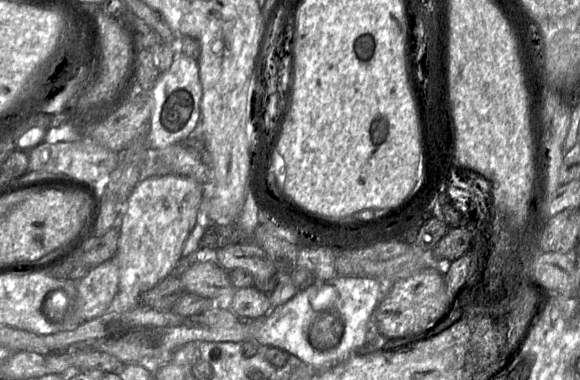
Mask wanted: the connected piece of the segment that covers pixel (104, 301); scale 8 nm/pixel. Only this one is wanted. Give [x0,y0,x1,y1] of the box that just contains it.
[77,259,119,322]

